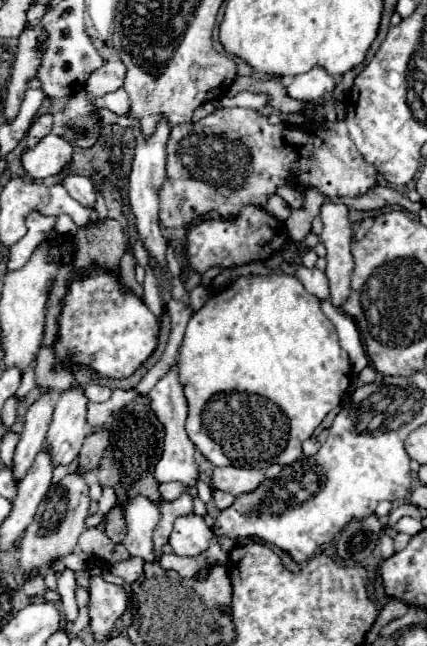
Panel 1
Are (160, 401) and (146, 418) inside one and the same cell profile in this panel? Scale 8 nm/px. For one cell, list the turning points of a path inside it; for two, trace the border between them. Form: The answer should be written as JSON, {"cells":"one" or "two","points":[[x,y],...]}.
{"cells":"two","points":[[148,395],[151,408],[157,414],[157,418],[160,418],[165,431],[164,448],[155,470],[156,479],[160,483]]}

